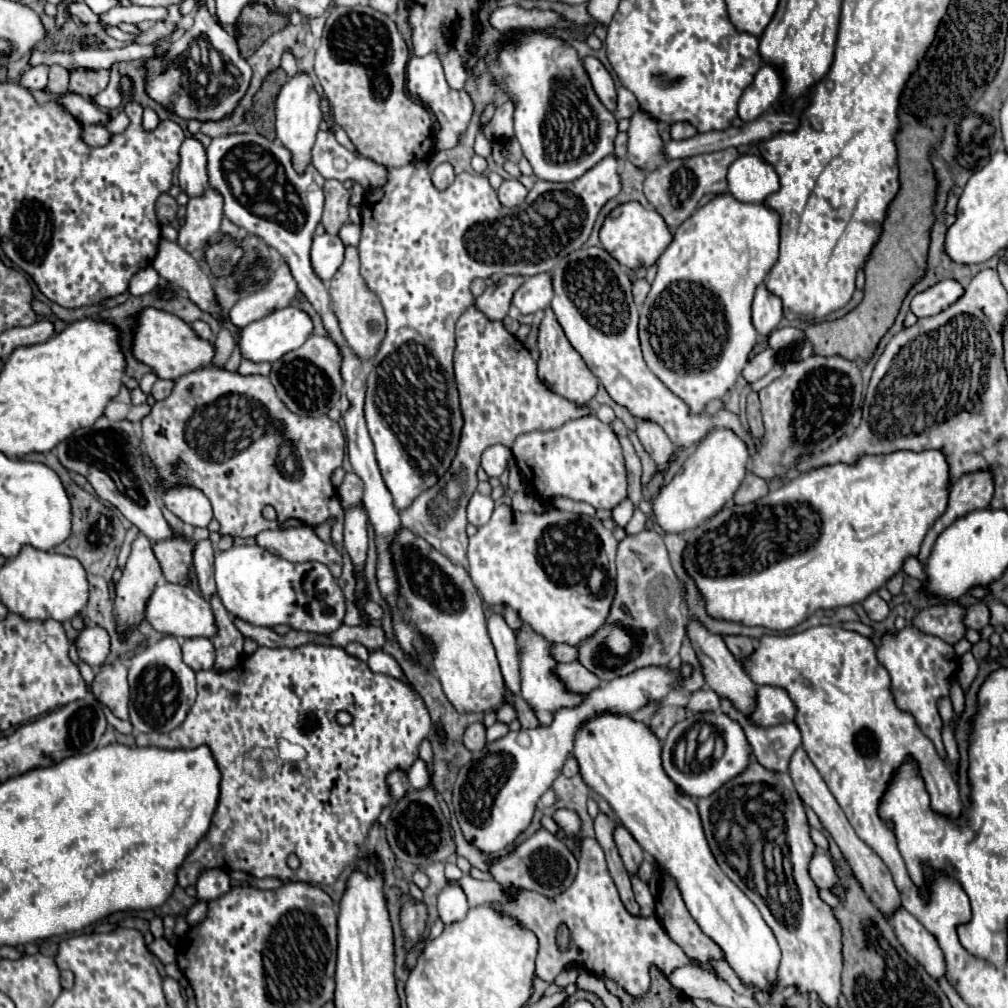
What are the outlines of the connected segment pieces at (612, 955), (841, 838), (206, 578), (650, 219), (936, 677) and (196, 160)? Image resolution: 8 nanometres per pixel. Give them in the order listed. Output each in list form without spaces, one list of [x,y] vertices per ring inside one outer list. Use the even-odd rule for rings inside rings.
[[[584,838],[582,840],[582,850],[584,854],[580,854],[578,858],[578,874],[576,874],[576,880],[564,890],[560,892],[558,896],[554,898],[548,898],[540,892],[534,892],[534,890],[516,890],[510,894],[510,900],[504,902],[504,904],[492,904],[498,912],[504,912],[506,916],[518,920],[518,924],[522,924],[524,928],[532,930],[538,938],[538,956],[536,956],[536,978],[544,980],[544,982],[552,982],[560,972],[562,968],[566,966],[580,966],[588,972],[594,972],[598,976],[610,976],[618,986],[622,986],[630,996],[634,998],[642,998],[642,996],[648,991],[650,986],[650,974],[648,974],[648,968],[650,964],[656,964],[660,966],[660,970],[664,974],[672,974],[672,970],[680,968],[682,964],[688,964],[690,958],[684,954],[684,950],[670,940],[670,936],[666,934],[662,922],[656,917],[640,917],[632,916],[620,896],[618,896],[618,890],[608,874],[608,868],[606,868],[606,860],[604,860],[604,852],[600,848],[600,844],[594,840],[594,838]],[[560,924],[566,924],[572,932],[572,946],[570,950],[566,952],[560,952],[558,946],[556,946],[556,928]]]
[[[798,746],[798,748],[794,750],[794,754],[792,754],[792,758],[790,758],[788,772],[790,772],[790,778],[792,778],[792,782],[794,782],[794,788],[796,788],[798,796],[802,798],[802,802],[816,812],[816,816],[820,818],[820,822],[824,824],[824,828],[830,832],[830,836],[832,836],[832,838],[836,840],[836,844],[840,846],[842,854],[846,854],[846,860],[850,860],[852,872],[854,872],[854,876],[858,878],[858,882],[862,884],[866,896],[872,900],[872,904],[874,904],[886,918],[890,918],[894,912],[898,912],[898,910],[902,908],[902,902],[900,902],[900,892],[898,892],[898,888],[896,888],[896,884],[894,884],[894,880],[892,880],[892,874],[890,874],[888,866],[882,862],[882,858],[880,858],[868,844],[864,844],[864,842],[856,836],[854,828],[852,828],[850,822],[846,820],[846,814],[844,814],[842,808],[838,806],[836,798],[834,798],[832,792],[828,790],[824,778],[822,778],[820,772],[814,768],[814,764],[810,762],[810,758],[808,758],[808,754],[806,754],[806,750],[804,750],[802,746]]]
[[[200,540],[194,546],[194,568],[200,580],[200,590],[206,600],[210,600],[212,594],[216,594],[214,584],[214,544],[212,540]]]
[[[626,202],[616,206],[604,220],[600,228],[602,246],[624,266],[636,270],[640,266],[652,266],[658,256],[664,252],[666,244],[670,244],[672,234],[664,222],[664,218],[656,210],[644,208],[640,202]]]
[[[906,626],[896,636],[882,638],[882,646],[878,646],[878,660],[890,672],[894,696],[898,696],[898,706],[906,708],[918,720],[918,726],[934,742],[938,754],[946,758],[946,750],[940,738],[942,718],[938,714],[936,700],[948,696],[950,678],[958,670],[958,658],[954,654],[954,648],[938,636],[926,634],[914,626]]]
[[[188,136],[182,142],[180,148],[180,172],[178,172],[180,188],[190,198],[202,196],[202,192],[208,188],[208,176],[206,176],[206,150],[204,146]]]

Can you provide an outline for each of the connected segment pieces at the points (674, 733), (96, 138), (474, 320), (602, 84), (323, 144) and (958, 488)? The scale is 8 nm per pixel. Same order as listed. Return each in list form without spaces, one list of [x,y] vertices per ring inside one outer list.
[[[712,712],[712,714],[710,714],[712,726],[714,726],[716,730],[722,732],[722,738],[724,738],[724,742],[726,742],[726,750],[724,750],[722,758],[720,758],[718,762],[714,762],[708,770],[686,770],[686,774],[684,774],[684,770],[678,770],[676,764],[674,764],[674,746],[676,746],[678,738],[680,738],[686,730],[690,730],[698,720],[700,720],[700,716],[694,716],[694,714],[692,714],[692,716],[688,716],[686,720],[674,724],[674,728],[670,730],[668,738],[662,742],[662,762],[664,762],[664,770],[672,776],[672,780],[678,784],[678,788],[680,788],[684,794],[692,796],[692,798],[710,796],[710,794],[716,792],[722,784],[726,784],[726,782],[732,780],[734,776],[742,774],[742,772],[748,768],[748,764],[750,764],[750,756],[752,756],[752,746],[750,746],[748,738],[746,738],[742,726],[740,726],[736,720],[732,720],[728,714],[724,714],[724,712]]]
[[[82,126],[84,128],[84,140],[90,146],[106,146],[112,138],[112,134],[102,126]]]
[[[470,306],[456,322],[454,374],[456,374],[456,384],[458,384],[458,392],[460,392],[460,408],[462,408],[462,416],[464,416],[464,428],[462,428],[462,438],[460,438],[456,458],[452,460],[452,466],[446,472],[446,476],[442,480],[438,480],[438,484],[434,488],[422,492],[410,508],[400,512],[400,520],[402,520],[404,528],[410,528],[416,536],[422,536],[428,544],[432,544],[436,550],[440,550],[444,556],[448,556],[452,560],[452,564],[468,568],[468,560],[466,560],[466,544],[468,544],[466,504],[478,486],[476,470],[480,466],[480,454],[484,452],[484,448],[490,444],[512,446],[520,434],[536,432],[536,430],[538,432],[556,430],[562,424],[566,424],[568,420],[592,414],[592,410],[590,410],[590,406],[570,404],[566,398],[550,392],[546,388],[546,384],[542,384],[542,380],[538,378],[536,362],[532,360],[532,356],[524,348],[524,344],[516,336],[512,336],[504,328],[502,322],[486,320],[486,316],[482,316],[482,312],[478,312],[474,306]]]
[[[592,56],[584,58],[584,66],[586,66],[586,72],[590,72],[590,80],[602,104],[606,104],[610,112],[616,112],[616,86],[610,72],[604,68],[604,64],[598,58],[592,58]]]
[[[318,132],[312,148],[312,166],[324,178],[358,182],[364,188],[364,196],[388,182],[388,168],[384,164],[352,154],[336,142],[332,132]]]
[[[974,472],[974,474],[966,474],[962,476],[952,488],[950,488],[950,496],[948,496],[948,506],[946,512],[934,522],[934,526],[928,530],[926,538],[922,540],[922,548],[918,554],[920,564],[926,564],[932,548],[934,548],[934,540],[958,518],[966,516],[966,512],[974,512],[974,510],[982,510],[990,506],[994,494],[994,486],[992,486],[992,476],[986,472]]]

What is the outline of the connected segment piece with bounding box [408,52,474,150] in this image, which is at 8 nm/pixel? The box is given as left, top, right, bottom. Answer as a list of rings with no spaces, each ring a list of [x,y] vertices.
[[[430,52],[426,56],[412,56],[408,62],[408,90],[414,98],[418,98],[422,104],[426,104],[436,120],[440,122],[440,134],[436,134],[436,150],[454,148],[458,144],[458,136],[466,130],[474,104],[470,102],[470,96],[464,90],[452,90],[446,84],[442,64],[438,60],[436,52]]]

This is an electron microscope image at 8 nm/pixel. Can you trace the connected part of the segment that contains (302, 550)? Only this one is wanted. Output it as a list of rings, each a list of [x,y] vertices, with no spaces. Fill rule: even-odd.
[[[304,524],[262,530],[256,534],[256,544],[290,562],[318,560],[332,570],[334,578],[338,578],[342,572],[342,556],[336,546],[320,540],[316,532]]]

